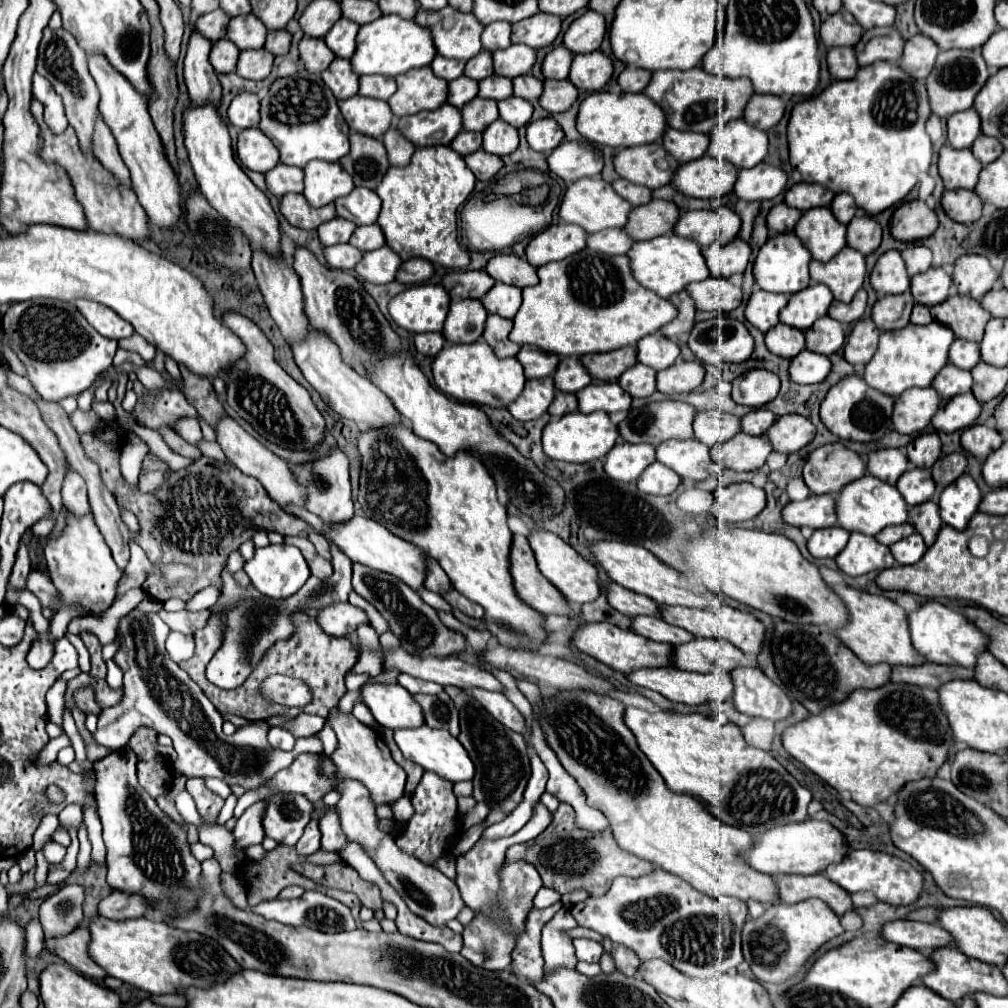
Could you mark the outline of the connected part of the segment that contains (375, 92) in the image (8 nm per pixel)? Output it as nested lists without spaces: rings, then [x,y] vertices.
[[[362,76],[360,78],[360,94],[388,100],[396,92],[396,82],[390,76]]]

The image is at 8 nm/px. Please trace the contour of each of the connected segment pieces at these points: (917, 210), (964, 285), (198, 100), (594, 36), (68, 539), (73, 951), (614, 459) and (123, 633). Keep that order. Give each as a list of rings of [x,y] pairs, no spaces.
[[[922,200],[904,202],[890,220],[890,232],[900,242],[914,242],[928,238],[938,228],[936,210]]]
[[[964,254],[956,260],[956,270],[952,278],[960,294],[980,300],[1000,280],[1000,272],[992,268],[986,256]]]
[[[194,30],[184,60],[184,80],[194,104],[218,104],[222,96],[218,76],[208,62],[210,48],[212,42],[208,42],[198,30]]]
[[[588,10],[570,24],[564,34],[564,46],[572,54],[588,54],[600,48],[606,36],[606,18],[600,12]]]
[[[66,510],[62,534],[56,538],[38,538],[38,544],[44,550],[48,576],[66,602],[80,602],[82,614],[100,614],[112,606],[122,570],[112,560],[110,548],[106,546],[90,512],[84,516],[74,516],[70,510]]]
[[[76,928],[68,934],[54,936],[46,940],[46,950],[50,954],[60,956],[66,964],[70,964],[74,970],[84,974],[86,978],[106,978],[106,972],[94,960],[90,960],[86,948],[90,942],[90,934],[86,928]]]
[[[618,442],[604,460],[604,470],[610,478],[622,482],[636,482],[640,474],[656,462],[654,446]]]
[[[130,612],[120,620],[118,642],[120,648],[114,656],[124,672],[124,698],[118,706],[104,708],[98,720],[98,730],[92,734],[94,742],[110,750],[124,748],[138,726],[150,726],[160,734],[166,734],[174,742],[178,754],[174,768],[186,776],[220,778],[228,786],[242,786],[244,790],[256,790],[270,782],[276,772],[290,766],[298,756],[298,750],[282,752],[270,748],[266,740],[268,724],[248,724],[242,726],[234,736],[222,732],[222,716],[214,704],[204,696],[200,686],[182,670],[174,660],[170,660],[164,650],[164,642],[170,628],[158,614]]]

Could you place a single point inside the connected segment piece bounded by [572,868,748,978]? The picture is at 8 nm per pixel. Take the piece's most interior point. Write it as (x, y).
(658, 915)

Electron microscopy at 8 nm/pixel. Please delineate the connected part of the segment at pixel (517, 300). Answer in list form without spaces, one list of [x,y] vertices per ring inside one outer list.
[[[496,282],[494,288],[484,296],[484,306],[490,314],[502,318],[514,318],[522,304],[522,290],[518,286]]]

